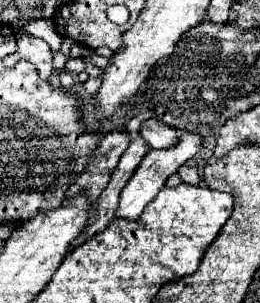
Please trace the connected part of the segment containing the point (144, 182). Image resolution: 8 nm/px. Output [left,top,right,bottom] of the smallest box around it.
[115,131,203,221]

